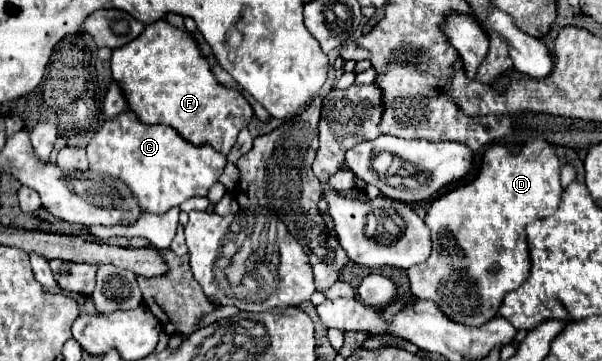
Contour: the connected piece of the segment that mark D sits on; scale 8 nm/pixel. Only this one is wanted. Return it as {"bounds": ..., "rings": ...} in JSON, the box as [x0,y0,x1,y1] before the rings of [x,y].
{"bounds":[406,138,560,326],"rings":[[[536,138],[518,150],[506,144],[490,146],[482,156],[480,174],[472,182],[432,200],[426,214],[426,226],[432,232],[432,254],[424,264],[412,266],[406,272],[412,296],[436,302],[450,320],[466,326],[482,326],[492,320],[498,314],[504,294],[518,290],[530,276],[530,254],[524,232],[526,224],[552,216],[558,210],[560,196],[560,160],[546,140]]]}

